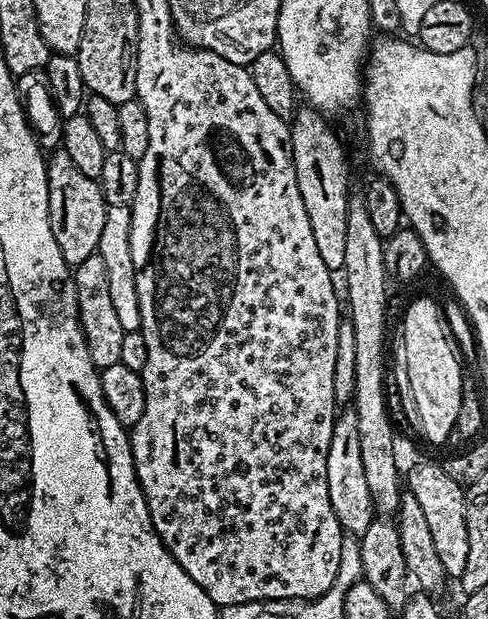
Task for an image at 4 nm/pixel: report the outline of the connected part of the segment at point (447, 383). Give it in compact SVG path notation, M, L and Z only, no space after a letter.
M429 299L415 300L406 309L401 323L401 343L405 346L405 379L409 382L409 395L413 398L421 431L429 443L448 444L455 417L459 417L463 380L462 360L447 330L442 308Z

